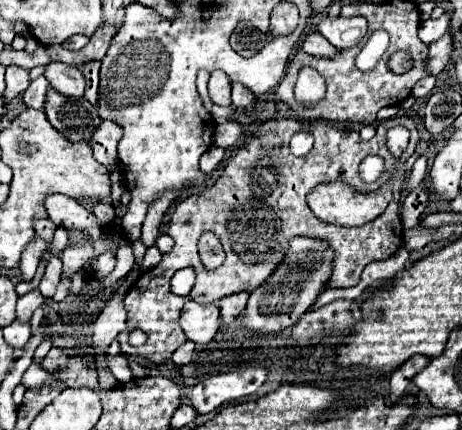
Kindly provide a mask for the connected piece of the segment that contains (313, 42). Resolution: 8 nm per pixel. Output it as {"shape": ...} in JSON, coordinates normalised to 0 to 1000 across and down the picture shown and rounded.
{"shape":[[[673,74],[660,84],[652,112],[673,126],[673,130],[721,130],[729,116],[690,79],[690,74]]]}

